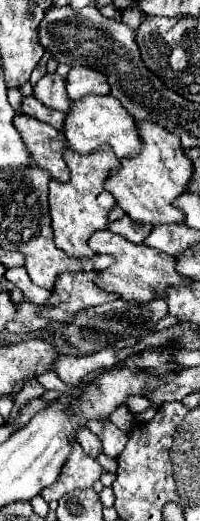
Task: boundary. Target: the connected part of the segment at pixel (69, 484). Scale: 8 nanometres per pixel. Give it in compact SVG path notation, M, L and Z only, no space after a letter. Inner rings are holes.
M75 444L67 464L63 466L63 476L59 476L59 484L45 488L41 492L41 496L47 502L51 502L51 500L59 500L59 496L63 496L71 490L93 488L93 484L103 476L103 472L105 472L103 466L97 460L85 456L83 448L79 444Z

